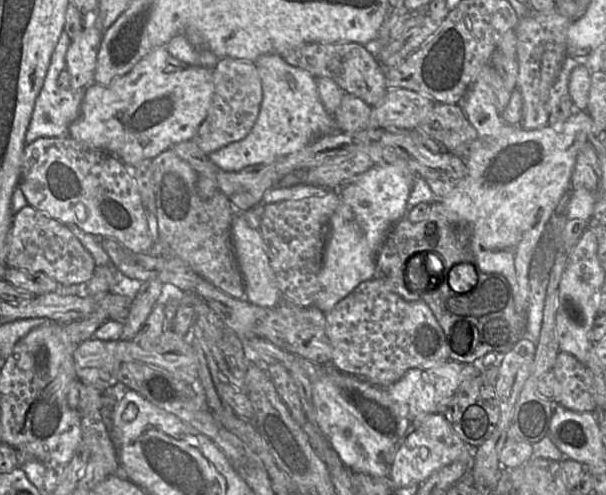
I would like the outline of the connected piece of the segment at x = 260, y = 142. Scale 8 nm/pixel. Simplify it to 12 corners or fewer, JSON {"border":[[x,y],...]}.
{"border":[[253,63],[263,90],[245,138],[208,155],[228,172],[271,163],[338,130],[311,73]]}

